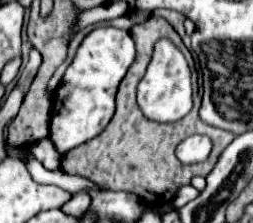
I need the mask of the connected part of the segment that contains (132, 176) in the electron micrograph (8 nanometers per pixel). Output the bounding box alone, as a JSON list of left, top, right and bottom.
[61,17,221,207]

